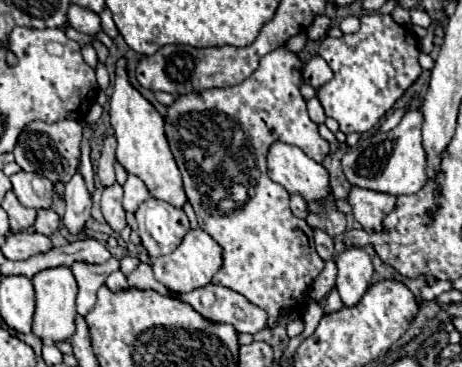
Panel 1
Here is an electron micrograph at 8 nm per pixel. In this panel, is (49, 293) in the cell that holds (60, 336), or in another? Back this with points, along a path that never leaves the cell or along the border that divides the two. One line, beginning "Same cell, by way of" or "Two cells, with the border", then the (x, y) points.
Same cell, by way of (54, 312)

